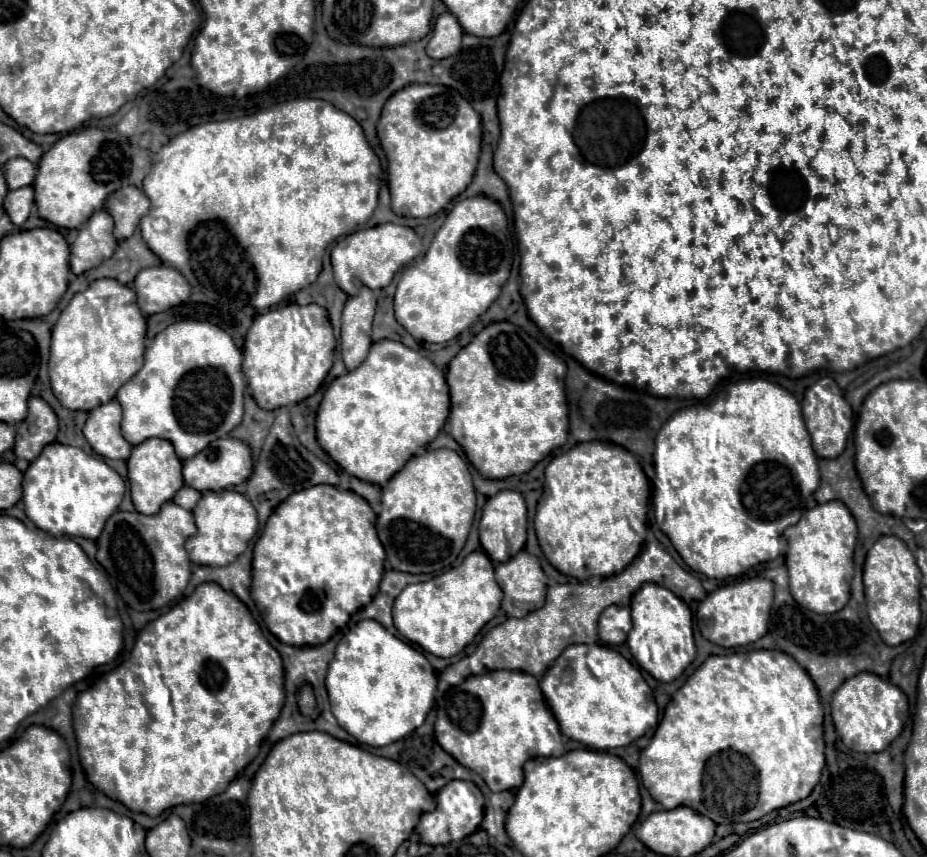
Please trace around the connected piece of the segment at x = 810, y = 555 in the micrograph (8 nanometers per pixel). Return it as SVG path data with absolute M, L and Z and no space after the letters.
M828 501L806 511L802 519L784 531L788 541L786 567L790 575L790 593L802 607L816 613L836 613L850 599L850 581L854 575L852 555L856 547L856 521L842 501Z

